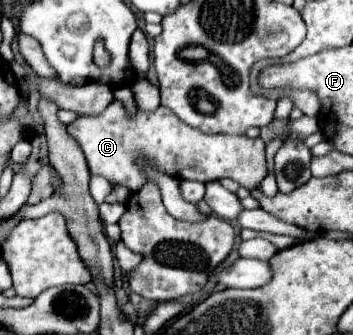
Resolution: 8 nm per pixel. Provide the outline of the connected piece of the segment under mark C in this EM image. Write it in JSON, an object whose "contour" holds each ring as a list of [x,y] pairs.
{"contour":[[[112,101],[102,115],[80,115],[68,125],[68,133],[76,139],[76,143],[80,143],[90,173],[102,175],[112,183],[122,183],[130,191],[138,191],[146,183],[142,171],[134,163],[138,153],[150,157],[160,171],[180,179],[196,179],[206,183],[230,177],[242,187],[250,189],[266,177],[264,141],[260,137],[250,139],[246,135],[206,135],[186,125],[182,119],[178,119],[178,115],[162,105],[150,113],[138,111],[130,119],[126,117],[122,103]]]}

